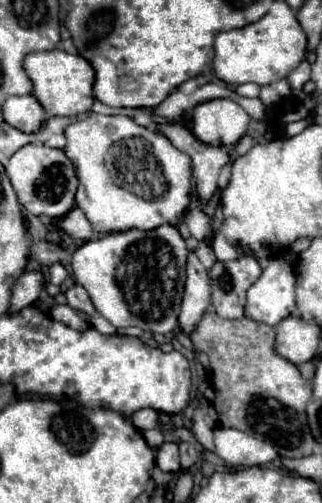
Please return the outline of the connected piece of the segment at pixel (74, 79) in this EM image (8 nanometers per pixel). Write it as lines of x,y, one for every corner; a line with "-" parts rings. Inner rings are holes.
63,49
51,51
33,51
25,55
23,71
27,73
33,85
33,97
37,97
39,105
45,109
45,115
59,115
59,117
75,117
79,113
91,111
93,103
93,69
91,65
79,57
69,55

